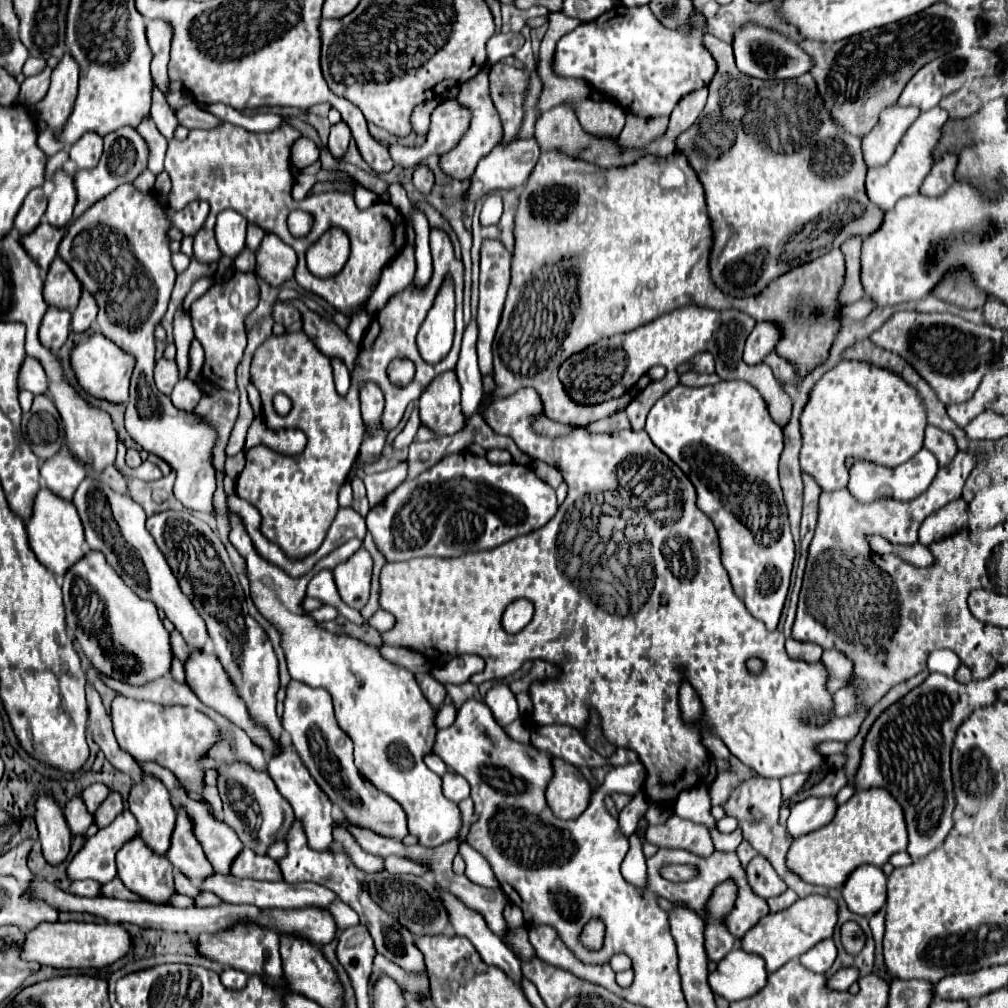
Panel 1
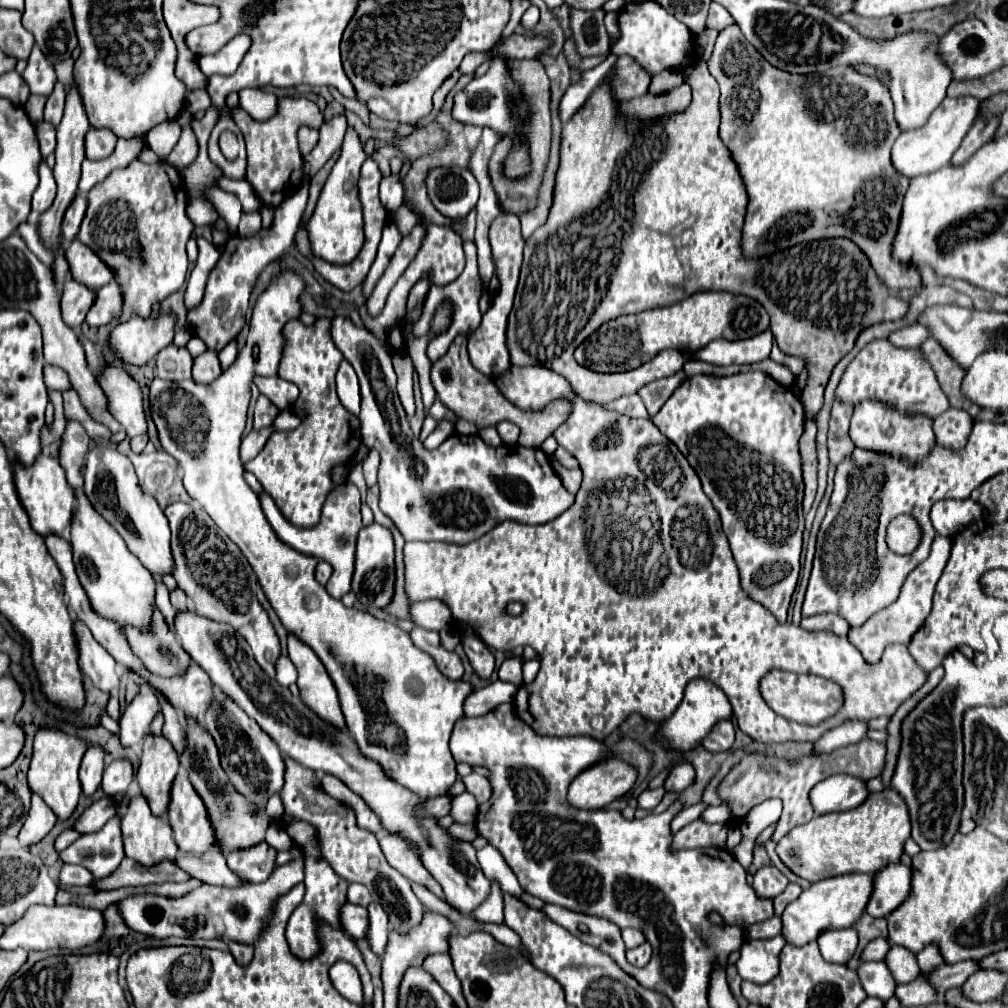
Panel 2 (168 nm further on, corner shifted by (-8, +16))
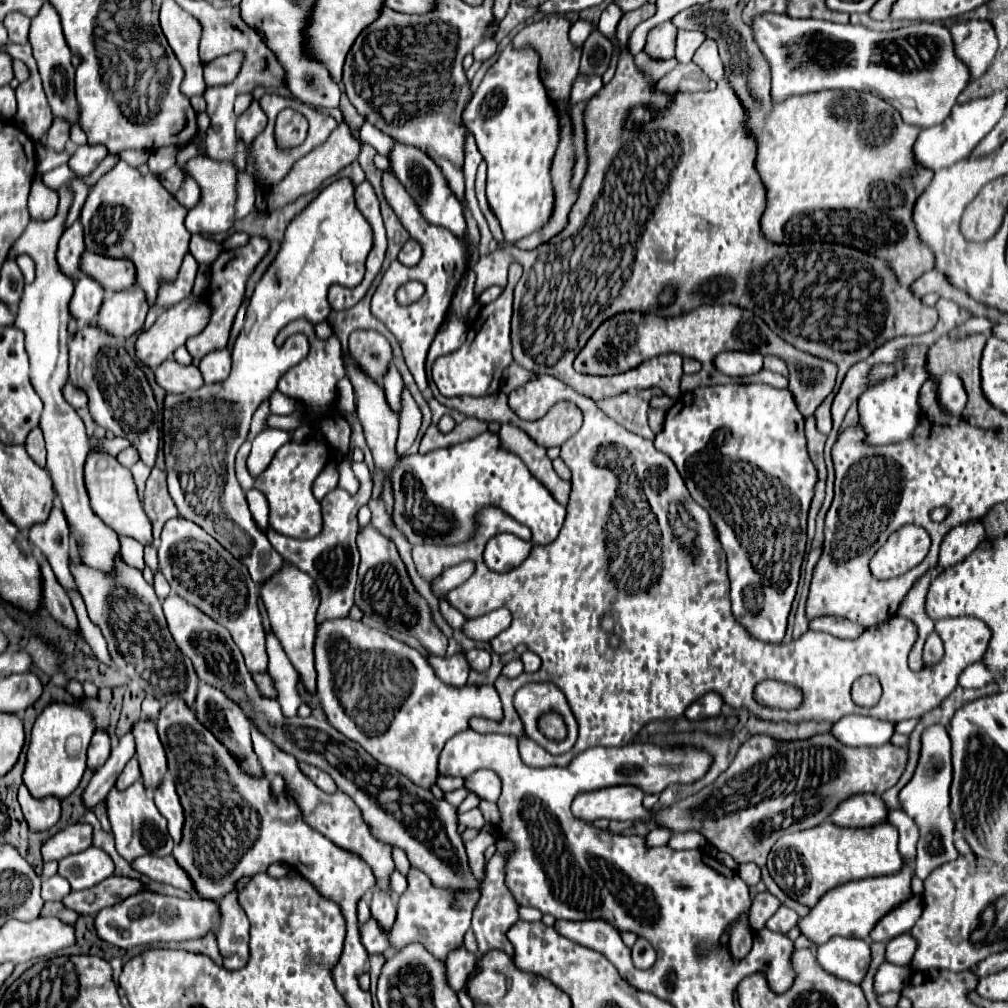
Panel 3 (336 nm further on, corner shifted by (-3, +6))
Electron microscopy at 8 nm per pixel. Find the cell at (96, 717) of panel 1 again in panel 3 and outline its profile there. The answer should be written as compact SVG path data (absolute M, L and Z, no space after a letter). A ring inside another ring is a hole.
M42 560L42 576L44 576L44 582L46 582L44 606L56 618L56 622L60 622L70 632L78 632L80 628L78 628L78 620L76 620L72 602L70 602L66 590L62 590L58 580L54 578L54 572L50 570L50 564L46 560Z

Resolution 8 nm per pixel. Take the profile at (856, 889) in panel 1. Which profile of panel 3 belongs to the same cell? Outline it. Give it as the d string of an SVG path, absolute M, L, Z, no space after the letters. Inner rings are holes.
M912 894L908 900L904 900L902 904L898 904L894 910L890 910L886 916L878 920L878 924L870 932L870 940L888 942L898 934L908 932L910 926L914 926L914 922L920 918L920 914L922 914L920 896Z

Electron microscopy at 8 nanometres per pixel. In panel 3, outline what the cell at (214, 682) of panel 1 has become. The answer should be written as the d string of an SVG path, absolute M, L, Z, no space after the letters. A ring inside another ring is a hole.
M176 594L168 596L162 608L176 646L192 660L198 678L222 690L232 702L236 702L246 718L254 722L270 742L280 746L280 750L292 754L298 762L316 766L330 774L338 790L348 794L360 808L374 838L392 848L404 850L410 866L422 870L436 888L450 888L454 892L474 892L478 888L478 880L468 864L464 842L456 830L456 808L452 804L434 798L430 790L414 786L406 776L398 774L398 770L378 764L370 754L366 754L366 750L362 750L362 746L342 736L322 716L310 714L308 718L286 718L278 700L268 698L258 690L244 664L242 652L224 626L200 610L194 610L194 606L182 602Z

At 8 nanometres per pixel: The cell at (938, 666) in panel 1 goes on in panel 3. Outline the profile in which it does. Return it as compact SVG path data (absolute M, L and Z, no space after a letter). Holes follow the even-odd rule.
M974 662L970 666L966 666L958 678L958 684L962 688L982 688L986 684L990 684L994 678L998 676L998 672L988 670L982 662Z

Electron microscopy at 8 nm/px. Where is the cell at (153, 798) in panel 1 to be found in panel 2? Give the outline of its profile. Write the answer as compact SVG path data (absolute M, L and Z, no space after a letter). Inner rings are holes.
M147 732L143 740L137 784L143 796L147 798L151 812L155 812L157 816L167 814L169 792L177 768L179 768L179 758L171 742L165 736L155 736Z

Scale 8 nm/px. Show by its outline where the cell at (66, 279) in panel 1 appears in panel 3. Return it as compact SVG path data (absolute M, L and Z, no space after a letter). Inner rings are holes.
M86 250L80 258L80 270L82 274L100 282L104 290L118 292L134 286L134 266L130 266L126 260L106 258Z

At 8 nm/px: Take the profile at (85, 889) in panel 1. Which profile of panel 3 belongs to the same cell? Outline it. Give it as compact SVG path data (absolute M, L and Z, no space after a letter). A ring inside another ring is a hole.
M60 874L42 882L42 898L44 900L62 900L70 892L70 884Z

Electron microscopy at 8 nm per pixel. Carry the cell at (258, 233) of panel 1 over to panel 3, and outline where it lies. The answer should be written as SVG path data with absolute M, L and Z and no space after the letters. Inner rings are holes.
M172 166L168 172L164 172L164 174L160 176L160 182L162 182L162 184L166 186L166 190L170 190L172 194L178 192L178 188L182 186L184 180L186 180L186 174L184 174L184 170L178 168L178 166Z

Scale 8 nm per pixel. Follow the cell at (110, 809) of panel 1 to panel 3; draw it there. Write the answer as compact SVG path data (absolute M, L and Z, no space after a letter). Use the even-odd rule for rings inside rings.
M76 822L62 832L54 834L44 846L42 846L42 858L46 860L62 860L70 854L82 852L92 846L92 826Z

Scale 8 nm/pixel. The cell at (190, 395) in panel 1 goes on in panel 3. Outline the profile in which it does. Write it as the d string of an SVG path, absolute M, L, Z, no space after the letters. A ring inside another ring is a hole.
M214 350L210 354L206 354L200 364L198 370L204 378L204 384L214 384L214 382L222 382L228 372L230 372L230 350Z

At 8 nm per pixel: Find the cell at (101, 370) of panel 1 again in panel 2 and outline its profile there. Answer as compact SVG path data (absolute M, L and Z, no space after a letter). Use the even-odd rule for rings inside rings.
M159 314L157 318L131 318L111 332L111 350L125 362L143 366L157 356L159 350L173 342L177 332L175 314Z

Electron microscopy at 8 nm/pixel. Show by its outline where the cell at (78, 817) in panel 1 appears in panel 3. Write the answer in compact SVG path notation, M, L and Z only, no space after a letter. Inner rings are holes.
M98 730L98 732L94 732L94 736L92 736L86 764L88 764L90 770L98 770L98 768L106 762L108 756L110 756L110 738L108 738L106 732Z

